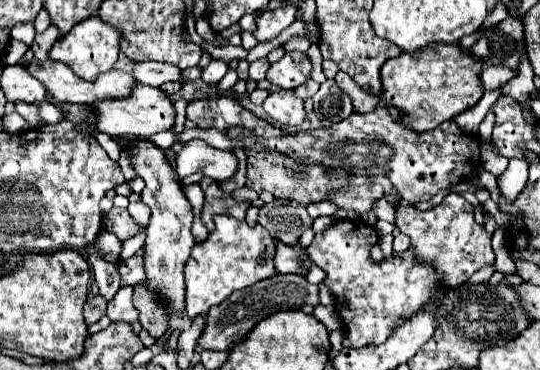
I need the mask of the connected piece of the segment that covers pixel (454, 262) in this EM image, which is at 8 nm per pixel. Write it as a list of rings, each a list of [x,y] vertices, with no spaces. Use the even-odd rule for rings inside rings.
[[[449,192],[443,202],[427,212],[415,206],[397,208],[395,226],[401,234],[411,238],[411,246],[415,250],[417,262],[433,266],[439,282],[439,296],[455,290],[465,284],[477,270],[495,262],[495,254],[491,248],[491,236],[485,226],[477,224],[473,218],[473,206],[455,192]]]

